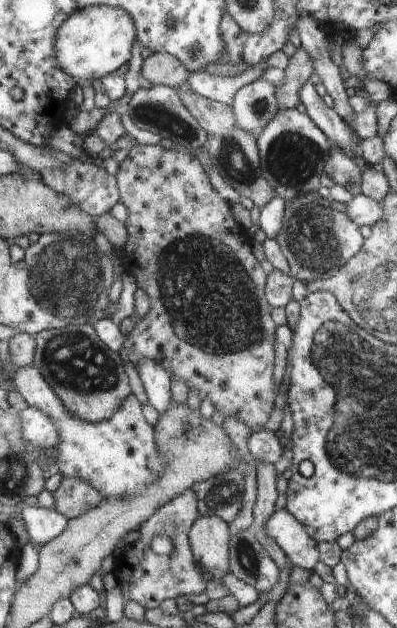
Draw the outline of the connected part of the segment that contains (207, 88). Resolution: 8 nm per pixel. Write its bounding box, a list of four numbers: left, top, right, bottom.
[186,59,269,106]

